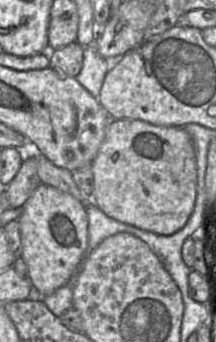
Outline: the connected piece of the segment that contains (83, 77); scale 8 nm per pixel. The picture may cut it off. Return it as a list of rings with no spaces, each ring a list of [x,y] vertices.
[[[94,45],[84,47],[83,65],[75,79],[93,97],[98,99],[104,79],[112,66],[112,62],[103,58],[97,52]]]

